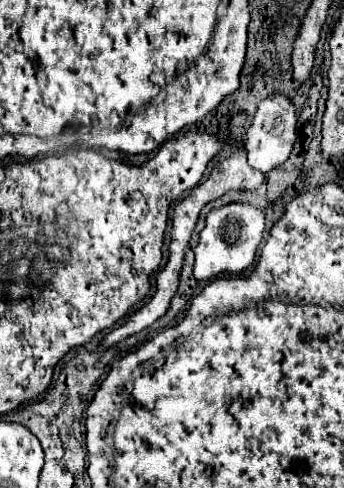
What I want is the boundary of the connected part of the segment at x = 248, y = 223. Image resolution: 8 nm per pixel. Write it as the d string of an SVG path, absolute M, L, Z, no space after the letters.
M227 204L211 210L195 248L195 278L199 282L207 282L217 276L239 276L249 270L253 266L257 246L263 240L263 230L263 212L249 204Z

